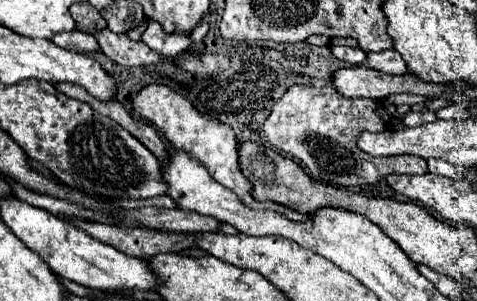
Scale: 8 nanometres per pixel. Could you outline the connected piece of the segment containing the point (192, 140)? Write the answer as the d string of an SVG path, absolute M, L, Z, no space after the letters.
M146 85L134 99L132 99L132 105L134 105L134 111L144 117L146 121L150 121L152 125L156 125L156 129L166 137L166 141L174 147L182 147L186 151L190 151L198 161L202 161L202 165L206 165L206 169L210 171L210 175L222 183L226 189L234 191L238 195L238 199L248 205L248 207L254 209L271 209L276 211L291 221L306 221L308 215L298 213L283 205L265 201L254 201L250 197L250 181L242 175L242 171L238 169L238 153L236 153L236 137L234 137L234 131L230 129L230 125L222 123L222 121L216 121L216 119L208 119L204 117L186 97L182 97L180 93L172 91L170 87L166 85Z

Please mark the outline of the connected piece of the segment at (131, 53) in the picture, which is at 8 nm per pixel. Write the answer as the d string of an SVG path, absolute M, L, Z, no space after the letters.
M96 29L92 35L98 39L102 53L118 65L138 67L162 61L162 57L154 53L144 41L132 41L128 35L118 35L110 29Z

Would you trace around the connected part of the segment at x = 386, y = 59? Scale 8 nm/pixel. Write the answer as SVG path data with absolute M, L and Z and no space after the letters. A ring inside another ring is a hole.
M394 49L378 51L378 53L368 53L368 65L372 69L378 69L378 71L390 73L390 75L404 75L408 71L404 59Z

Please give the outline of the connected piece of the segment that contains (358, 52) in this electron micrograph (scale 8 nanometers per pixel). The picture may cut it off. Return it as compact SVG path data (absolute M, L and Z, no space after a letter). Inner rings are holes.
M332 47L332 53L350 65L362 65L366 61L366 53L360 47Z

